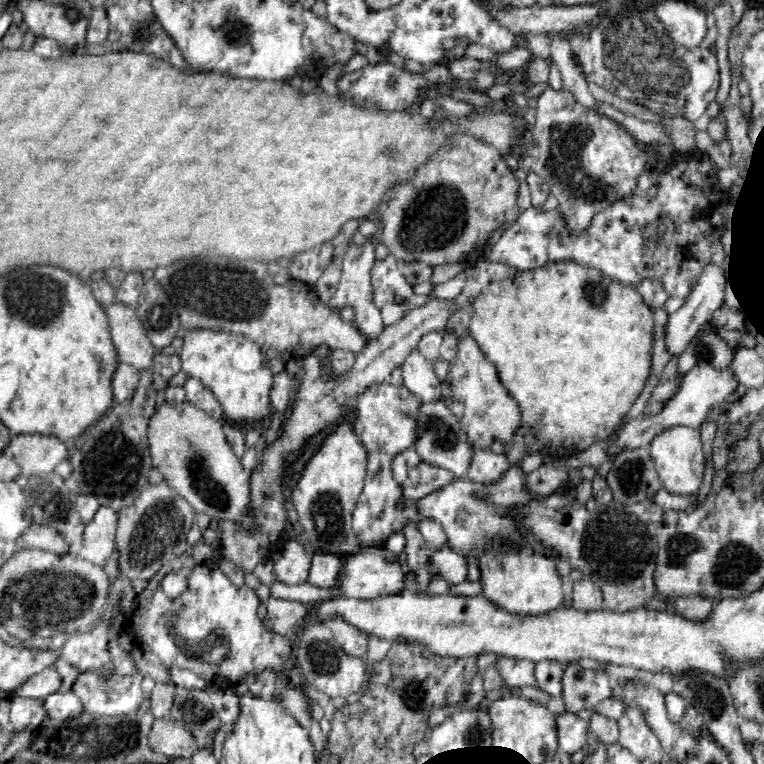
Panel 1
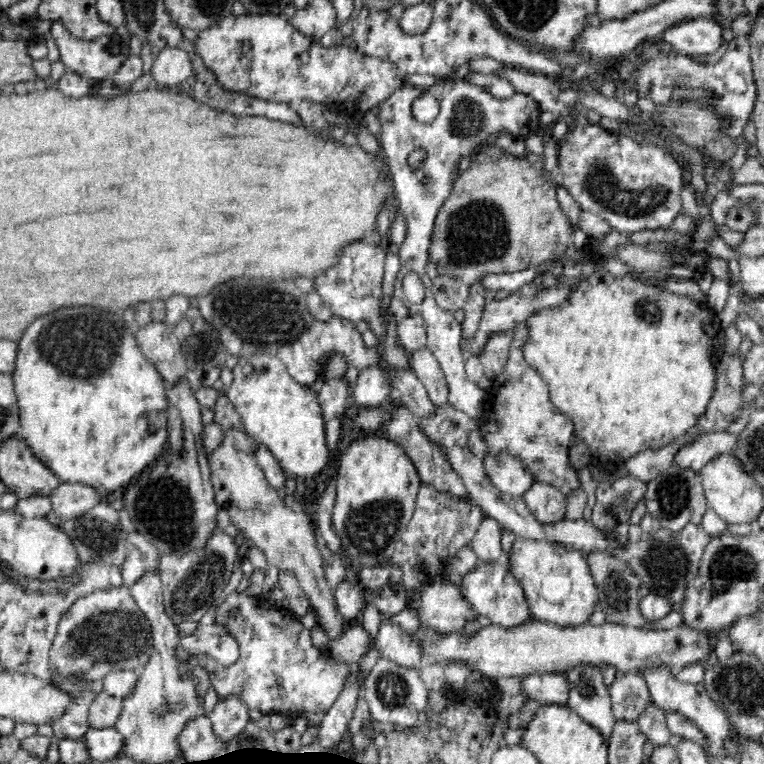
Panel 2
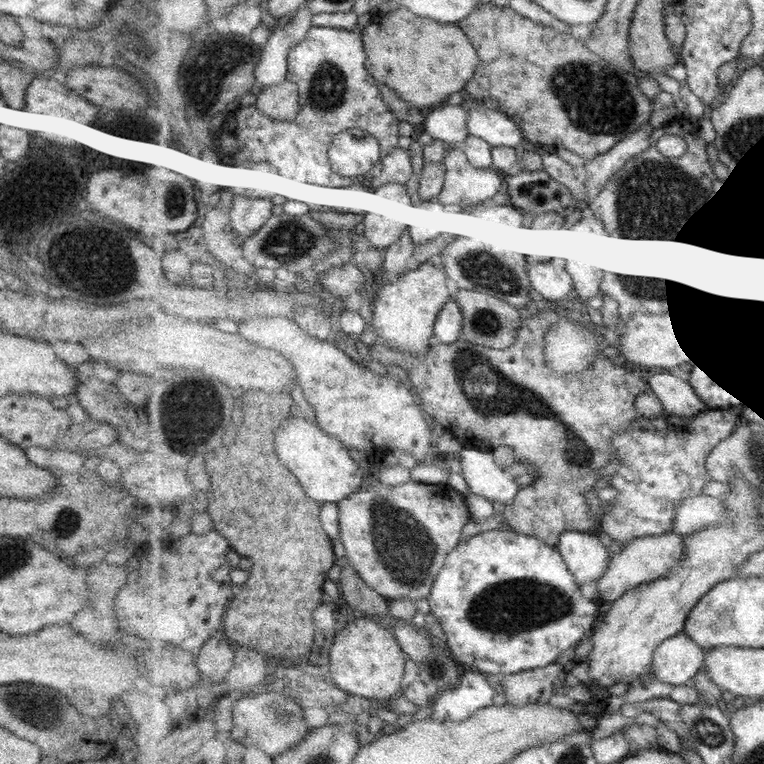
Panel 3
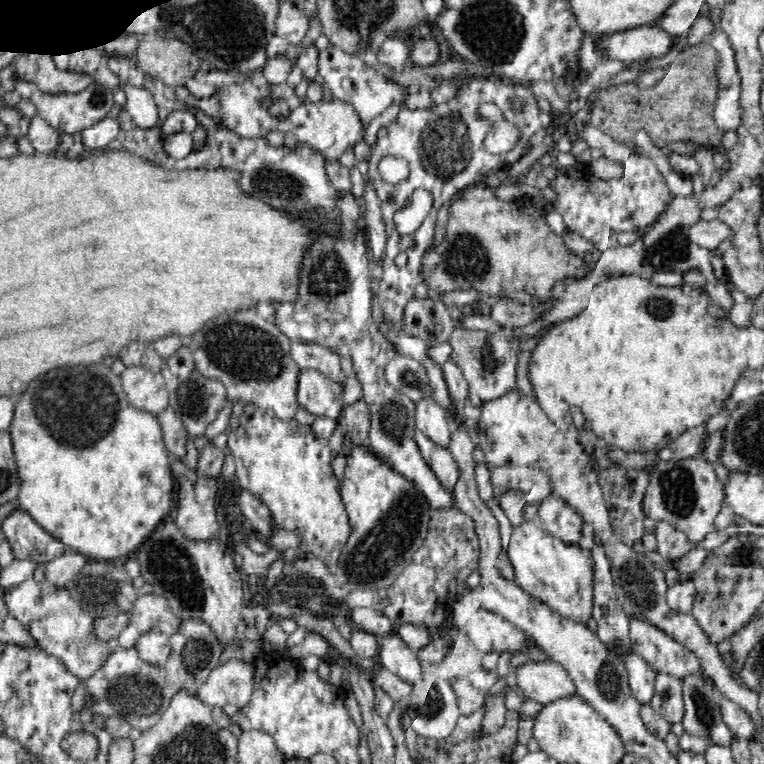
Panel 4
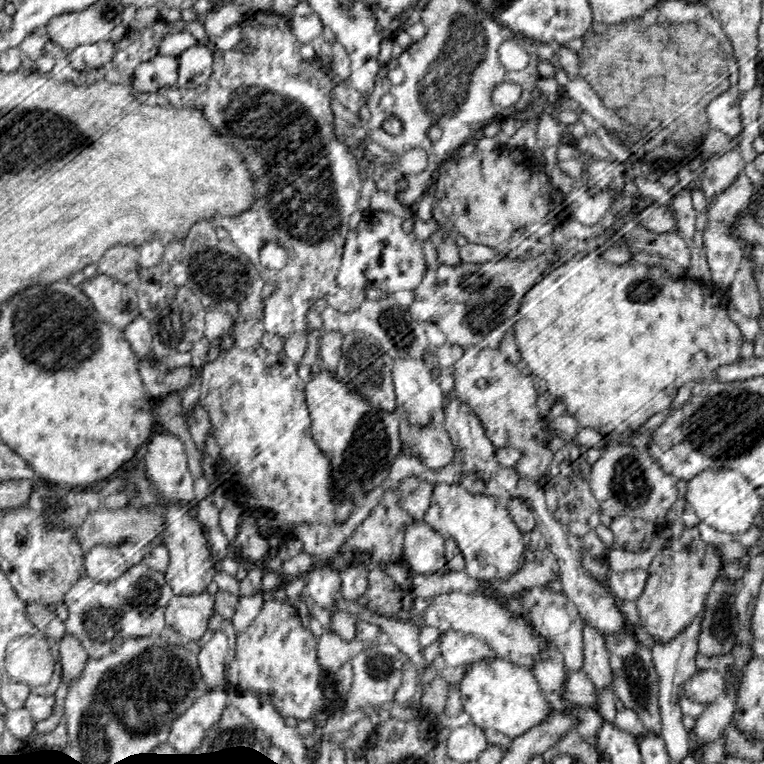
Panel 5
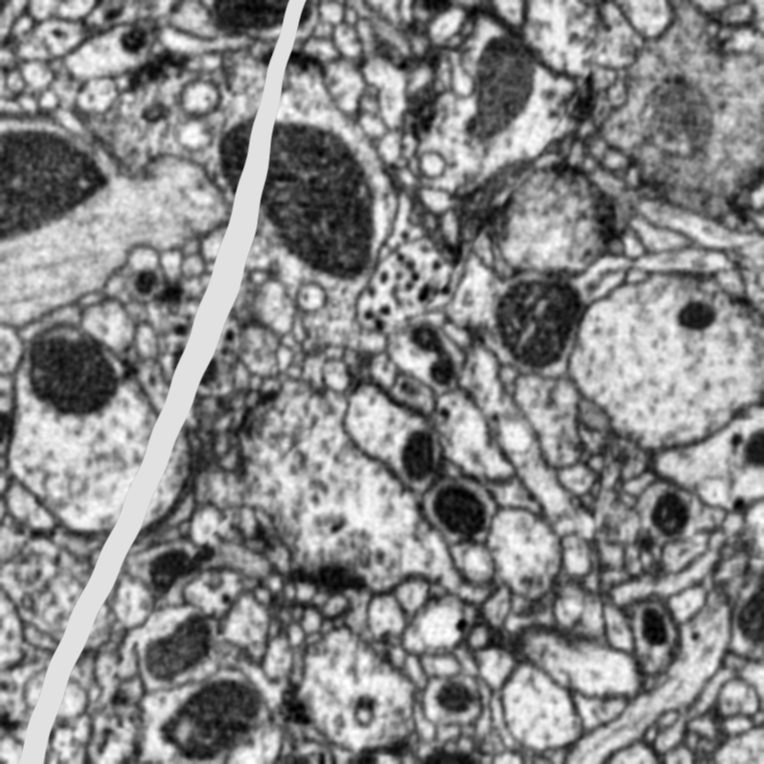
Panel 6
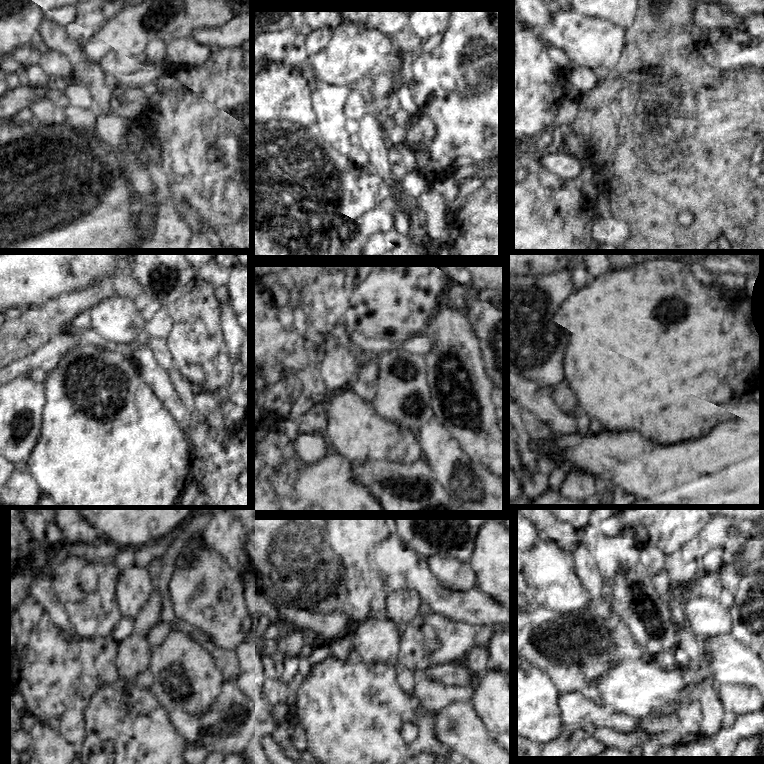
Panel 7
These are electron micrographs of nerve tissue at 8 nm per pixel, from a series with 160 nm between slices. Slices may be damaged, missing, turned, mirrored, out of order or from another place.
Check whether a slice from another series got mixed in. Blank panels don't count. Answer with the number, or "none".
3

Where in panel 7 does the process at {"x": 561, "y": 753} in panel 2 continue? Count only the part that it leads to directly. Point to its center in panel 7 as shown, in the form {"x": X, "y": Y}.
{"x": 526, "y": 699}

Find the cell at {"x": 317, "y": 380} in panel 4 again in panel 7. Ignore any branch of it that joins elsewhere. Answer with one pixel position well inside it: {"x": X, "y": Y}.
{"x": 264, "y": 183}

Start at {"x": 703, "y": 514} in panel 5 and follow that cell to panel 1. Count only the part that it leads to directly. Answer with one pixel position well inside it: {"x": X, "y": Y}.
{"x": 676, "y": 452}

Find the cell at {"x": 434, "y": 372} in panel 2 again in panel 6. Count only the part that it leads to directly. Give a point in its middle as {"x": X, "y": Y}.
{"x": 464, "y": 434}

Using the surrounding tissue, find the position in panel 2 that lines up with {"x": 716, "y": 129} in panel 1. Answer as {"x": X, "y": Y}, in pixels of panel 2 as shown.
{"x": 749, "y": 139}

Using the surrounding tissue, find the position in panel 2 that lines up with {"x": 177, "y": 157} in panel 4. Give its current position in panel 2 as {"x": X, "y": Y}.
{"x": 202, "y": 109}

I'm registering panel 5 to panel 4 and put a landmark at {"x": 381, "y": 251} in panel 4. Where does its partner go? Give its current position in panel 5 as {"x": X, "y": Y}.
{"x": 367, "y": 189}

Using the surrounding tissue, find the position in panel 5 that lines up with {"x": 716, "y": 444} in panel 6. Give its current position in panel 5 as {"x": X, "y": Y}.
{"x": 667, "y": 423}

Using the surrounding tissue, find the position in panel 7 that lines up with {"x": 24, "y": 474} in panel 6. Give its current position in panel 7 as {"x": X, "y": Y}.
{"x": 43, "y": 471}

